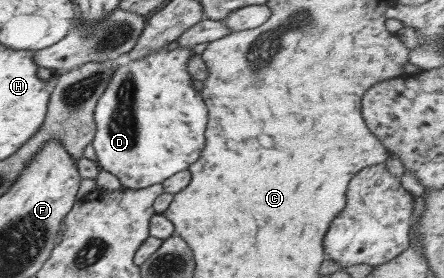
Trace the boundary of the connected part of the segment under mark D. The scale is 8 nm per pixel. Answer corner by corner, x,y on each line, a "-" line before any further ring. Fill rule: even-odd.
209,43
194,45
192,48
157,50
140,60
121,64
113,71
93,111
96,133
92,145
101,169
117,176
122,188
139,190
149,185
162,184
177,172
189,168
201,156
205,148
205,128
209,114
200,92
193,87
195,78
189,73
189,64
192,57
202,55
207,46

